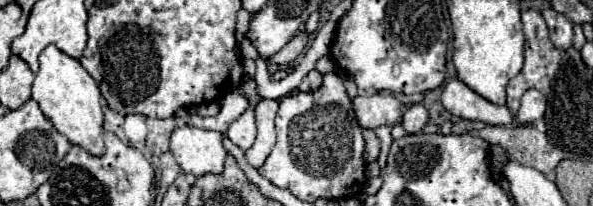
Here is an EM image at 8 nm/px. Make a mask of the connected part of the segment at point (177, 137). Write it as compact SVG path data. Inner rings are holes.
M179 127L171 133L171 153L185 173L195 177L203 175L221 175L227 151L221 145L225 135L217 131L197 129L197 127Z

